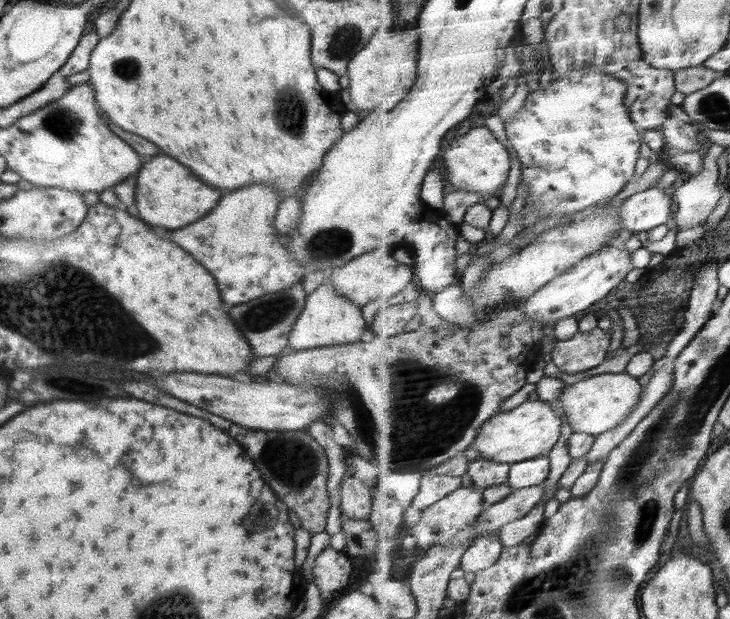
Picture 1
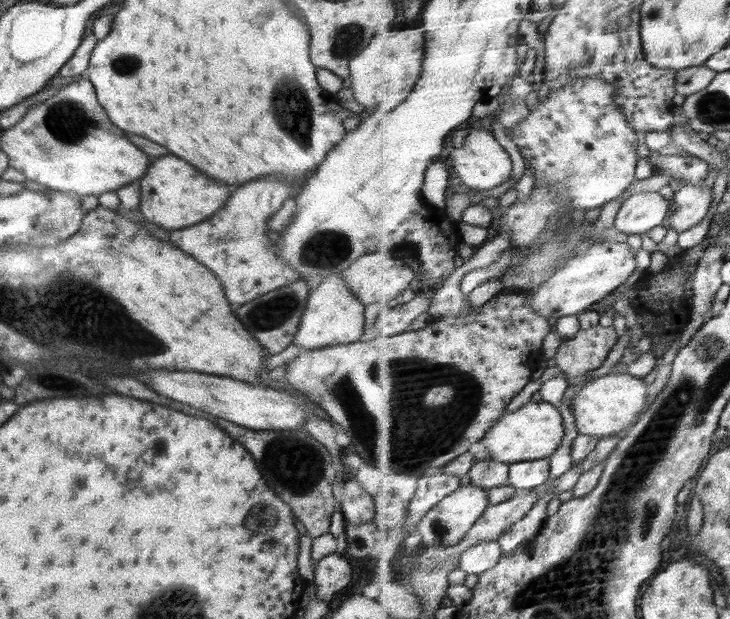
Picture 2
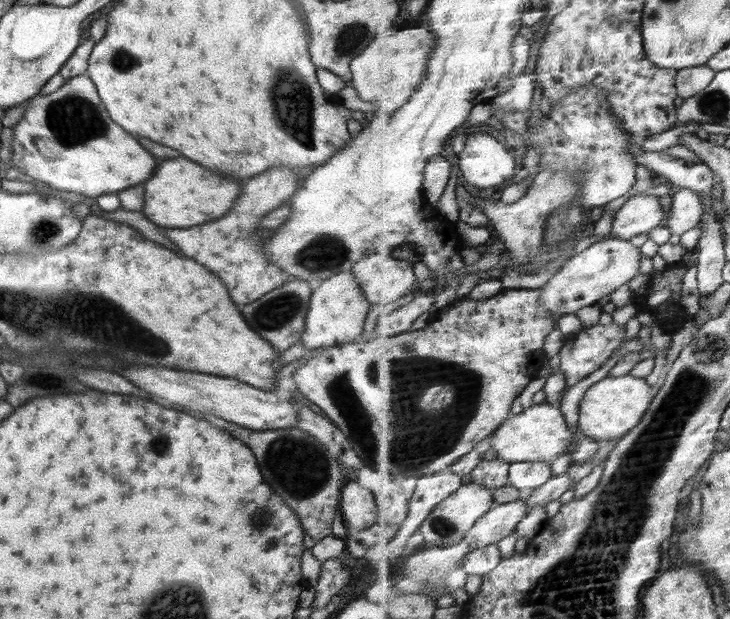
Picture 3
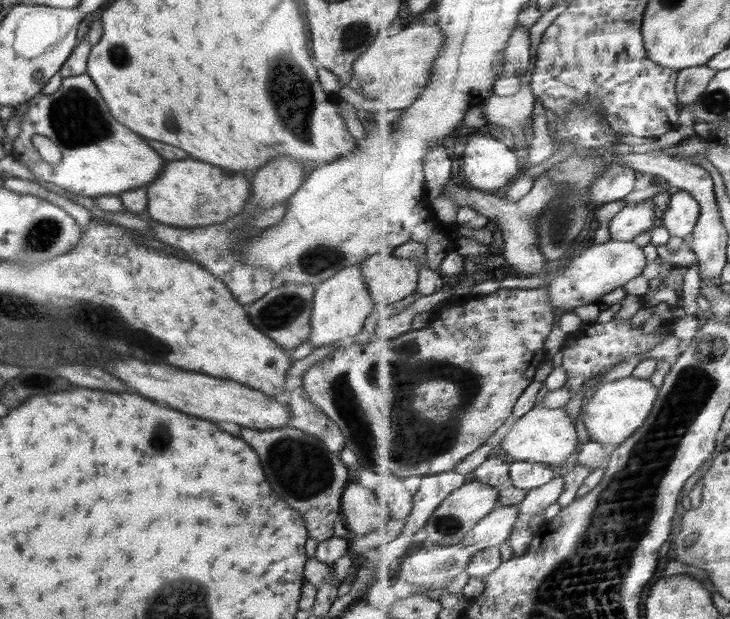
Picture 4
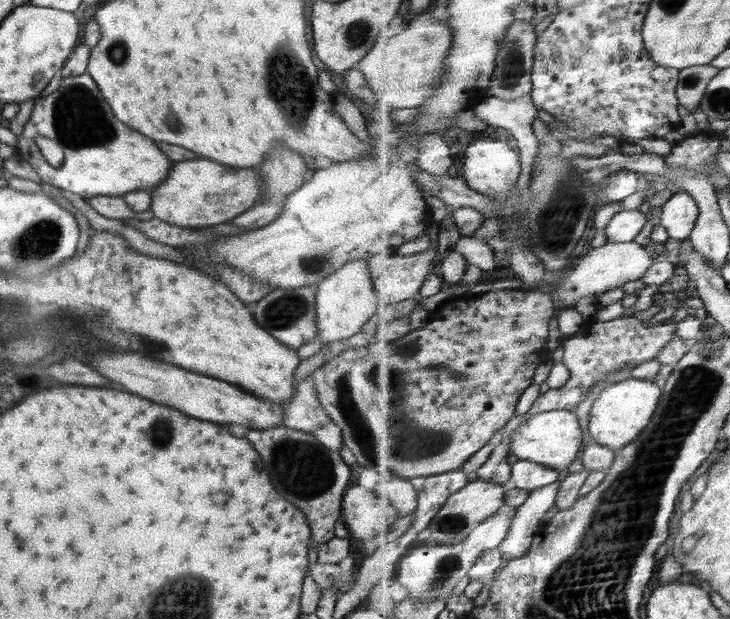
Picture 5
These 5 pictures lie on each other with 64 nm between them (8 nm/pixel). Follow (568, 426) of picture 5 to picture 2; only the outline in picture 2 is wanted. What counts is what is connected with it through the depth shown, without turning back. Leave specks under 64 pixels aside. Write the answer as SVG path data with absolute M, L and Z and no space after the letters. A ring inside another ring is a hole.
M543 400L530 401L513 413L506 412L481 442L490 451L489 457L513 465L517 462L551 458L560 449L566 437L566 429L565 418L556 405Z

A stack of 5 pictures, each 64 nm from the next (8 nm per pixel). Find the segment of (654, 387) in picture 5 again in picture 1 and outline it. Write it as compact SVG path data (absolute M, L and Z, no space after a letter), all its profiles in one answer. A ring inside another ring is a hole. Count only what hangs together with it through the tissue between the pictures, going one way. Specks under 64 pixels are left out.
M627 372L623 373L601 373L592 377L586 377L574 384L567 385L562 395L557 399L558 408L556 408L563 420L568 420L572 424L572 429L577 432L588 432L598 436L602 433L615 429L620 423L626 421L626 418L632 415L632 411L638 407L644 388L640 384L638 377L632 376Z

